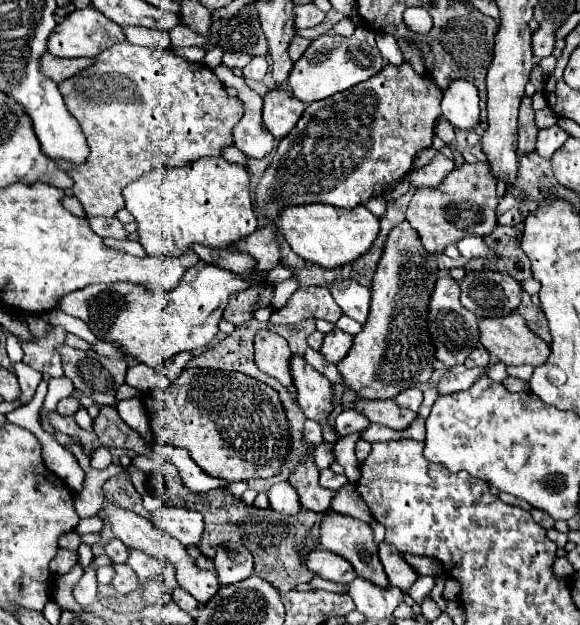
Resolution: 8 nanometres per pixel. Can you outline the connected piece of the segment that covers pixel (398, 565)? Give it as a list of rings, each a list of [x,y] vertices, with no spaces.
[[[380,543],[378,547],[380,547],[380,561],[384,565],[390,585],[402,591],[408,591],[414,585],[414,581],[418,579],[416,571],[406,563],[406,559],[402,557],[402,553],[396,547],[390,547],[386,543]]]

